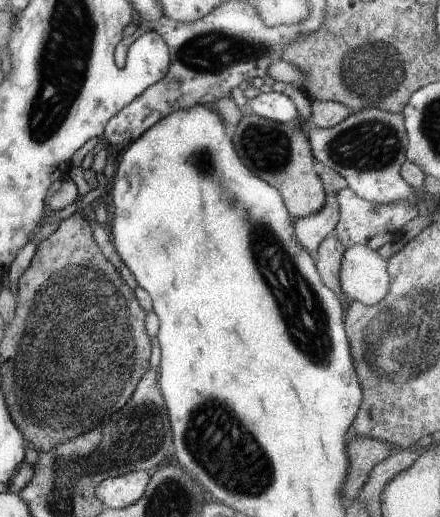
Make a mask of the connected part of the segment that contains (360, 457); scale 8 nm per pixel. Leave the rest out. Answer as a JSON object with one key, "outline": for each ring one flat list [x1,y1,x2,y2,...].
{"outline":[[354,437,346,445,347,473,341,486,341,496,354,500,362,490,370,470,390,453,394,452,387,442,372,437]]}

